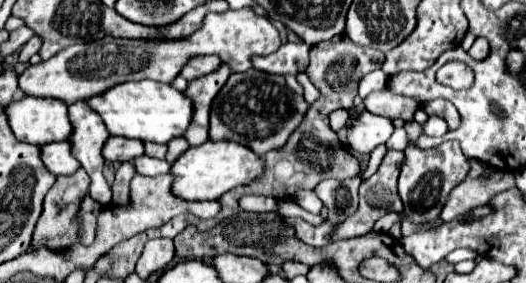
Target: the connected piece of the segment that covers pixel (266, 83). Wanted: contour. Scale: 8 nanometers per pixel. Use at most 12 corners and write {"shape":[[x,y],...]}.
{"shape":[[235,72],[213,100],[211,140],[263,156],[311,104],[285,76]]}

